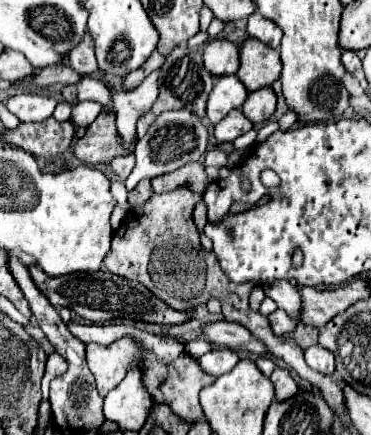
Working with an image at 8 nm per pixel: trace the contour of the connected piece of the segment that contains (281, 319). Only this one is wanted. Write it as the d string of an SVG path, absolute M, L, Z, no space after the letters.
M278 308L276 312L272 312L272 314L268 316L268 320L270 320L270 326L272 326L272 330L276 332L276 336L292 334L294 328L296 328L296 322L290 320L290 318L286 316L286 312L282 312L280 308Z

